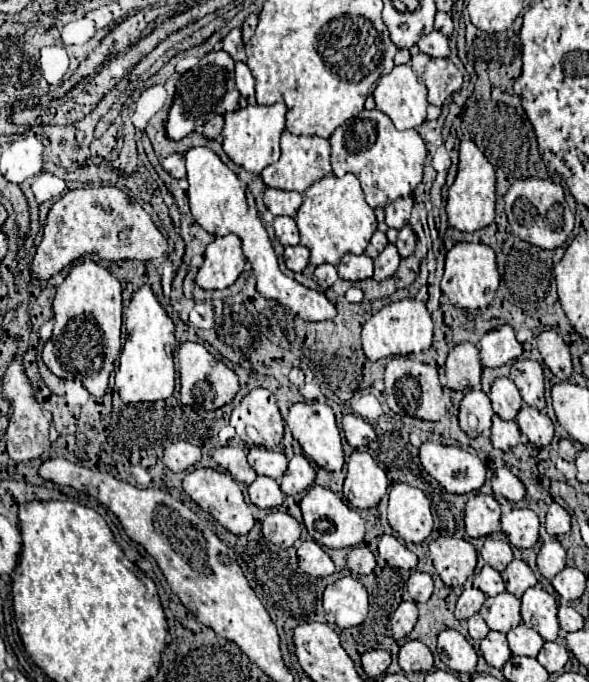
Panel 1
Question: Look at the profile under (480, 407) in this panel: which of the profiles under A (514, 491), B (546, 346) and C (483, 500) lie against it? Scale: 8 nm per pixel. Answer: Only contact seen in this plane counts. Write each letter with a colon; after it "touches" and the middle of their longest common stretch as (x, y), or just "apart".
A: apart
B: apart
C: apart

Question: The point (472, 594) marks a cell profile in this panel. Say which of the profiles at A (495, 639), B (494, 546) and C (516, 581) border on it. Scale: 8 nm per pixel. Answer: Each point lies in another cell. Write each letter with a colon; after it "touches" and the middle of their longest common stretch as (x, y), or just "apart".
A: apart
B: apart
C: apart

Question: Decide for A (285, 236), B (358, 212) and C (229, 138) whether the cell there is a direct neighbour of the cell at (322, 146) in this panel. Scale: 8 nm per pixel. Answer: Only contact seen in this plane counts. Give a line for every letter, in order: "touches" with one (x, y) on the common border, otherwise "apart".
A: apart
B: touches (315, 181)
C: touches (279, 155)

